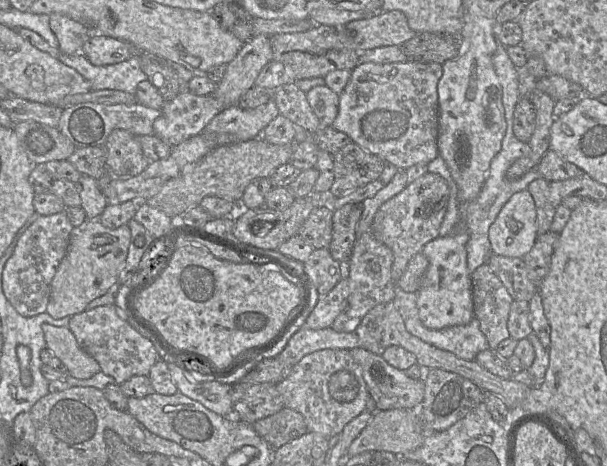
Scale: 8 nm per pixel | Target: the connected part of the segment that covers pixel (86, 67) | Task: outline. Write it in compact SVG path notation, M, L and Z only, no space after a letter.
M59 50L58 53L58 60L80 73L89 82L91 91L110 89L135 94L137 85L148 79L138 56L117 64L95 66L80 52L66 55Z

